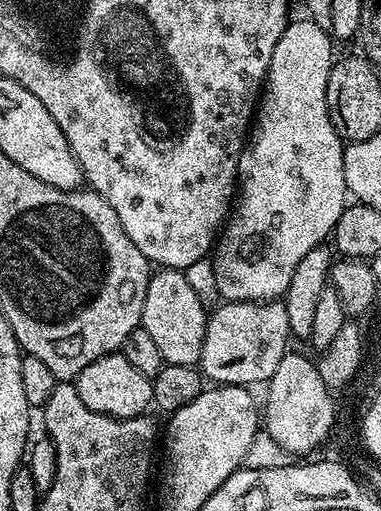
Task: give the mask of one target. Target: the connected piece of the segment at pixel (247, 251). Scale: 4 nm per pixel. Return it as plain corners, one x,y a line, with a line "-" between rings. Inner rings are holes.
309,18
291,19
286,25
272,62
266,71
264,91
256,105
256,115
248,133
245,148
238,159
236,203
222,225
221,233
212,249
212,263
216,286
223,301
252,300
274,302
285,297
288,282
300,266
300,258
308,250
319,247
331,235
348,203
342,152
344,141
332,126
328,114
328,74
336,53
335,41
316,22

